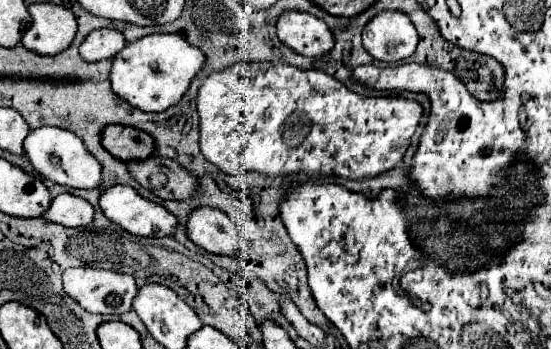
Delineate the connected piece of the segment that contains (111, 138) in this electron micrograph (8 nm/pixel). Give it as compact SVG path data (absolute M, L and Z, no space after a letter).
M108 125L102 131L104 147L122 161L144 161L156 153L154 139L142 129L126 125Z

